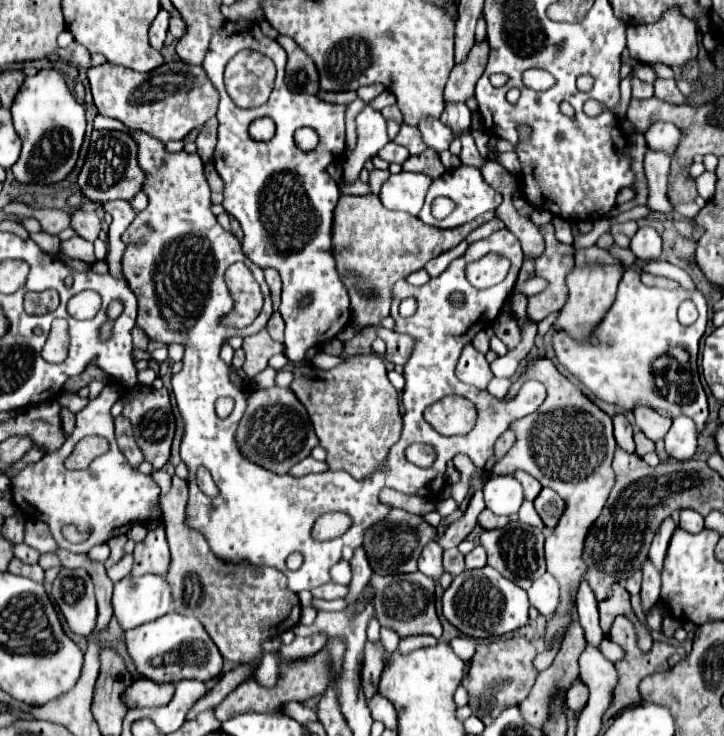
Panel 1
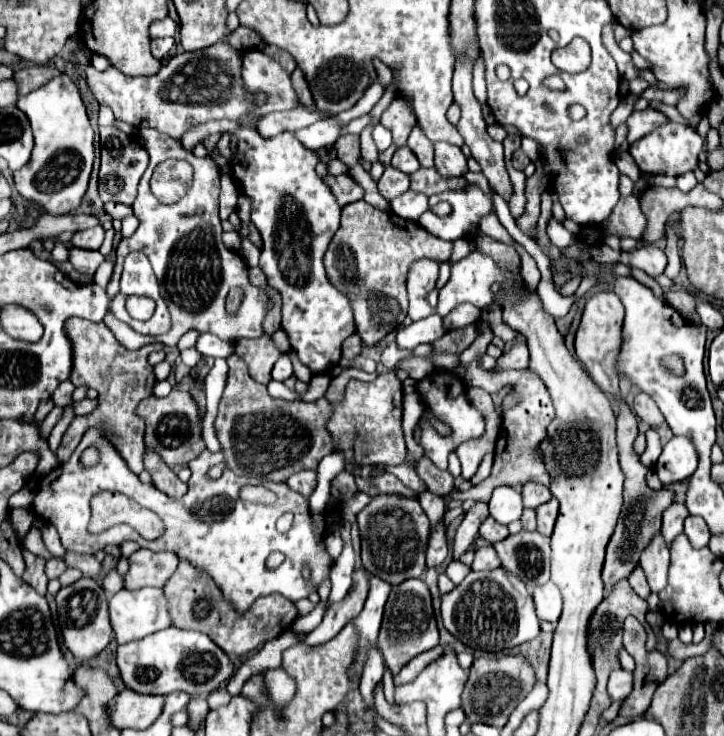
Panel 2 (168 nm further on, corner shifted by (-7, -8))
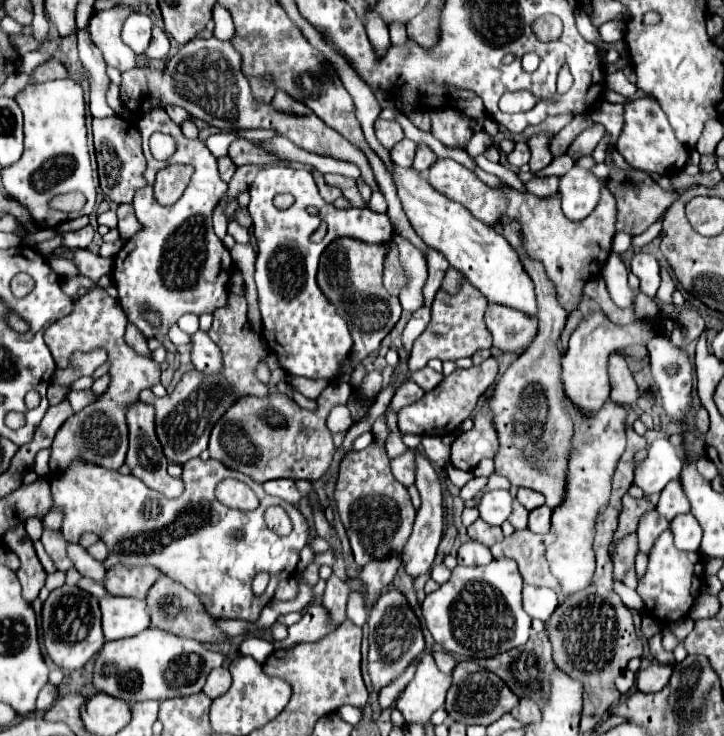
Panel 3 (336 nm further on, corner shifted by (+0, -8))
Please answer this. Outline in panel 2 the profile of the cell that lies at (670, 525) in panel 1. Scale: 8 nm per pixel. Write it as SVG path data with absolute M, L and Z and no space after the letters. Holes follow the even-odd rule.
M673 503L665 513L663 513L663 529L661 529L661 535L667 543L667 547L671 547L671 541L683 533L683 521L685 517L689 515L687 507L681 505L681 503Z

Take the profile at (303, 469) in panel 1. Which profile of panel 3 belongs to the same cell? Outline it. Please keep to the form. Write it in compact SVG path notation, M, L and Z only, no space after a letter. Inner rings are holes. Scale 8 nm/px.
M272 479L272 481L266 481L264 483L264 491L268 495L284 499L290 505L298 505L298 501L300 501L300 493L298 493L298 489L296 489L292 479Z

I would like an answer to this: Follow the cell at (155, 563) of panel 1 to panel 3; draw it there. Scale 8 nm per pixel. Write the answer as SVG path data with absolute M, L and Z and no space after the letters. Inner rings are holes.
M112 567L104 575L104 587L110 595L144 599L158 577L160 571L152 567Z

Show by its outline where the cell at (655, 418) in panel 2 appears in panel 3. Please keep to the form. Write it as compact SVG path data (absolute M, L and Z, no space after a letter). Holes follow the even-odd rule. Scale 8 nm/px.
M616 351L608 357L608 373L610 373L610 385L612 385L610 399L616 403L622 403L622 405L634 405L640 393L638 393L634 377L628 369L626 359Z

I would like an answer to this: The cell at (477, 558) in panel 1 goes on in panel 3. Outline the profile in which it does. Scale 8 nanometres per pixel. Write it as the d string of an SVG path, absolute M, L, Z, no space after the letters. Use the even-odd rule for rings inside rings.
M468 541L458 549L458 565L488 565L492 553L488 547L476 541Z

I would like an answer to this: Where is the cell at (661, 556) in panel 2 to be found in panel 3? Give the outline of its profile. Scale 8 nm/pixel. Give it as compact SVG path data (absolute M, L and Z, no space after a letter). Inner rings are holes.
M656 509L644 513L644 517L640 519L640 525L638 525L638 547L640 547L640 551L648 553L652 549L656 537L662 531L666 531L668 525L670 523Z

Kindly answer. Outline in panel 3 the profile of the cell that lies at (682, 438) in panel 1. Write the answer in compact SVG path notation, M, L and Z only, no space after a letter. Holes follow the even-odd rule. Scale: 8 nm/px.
M656 439L648 447L648 455L634 469L634 485L638 485L644 495L654 495L664 489L664 485L678 477L682 471L682 461L678 451L668 439Z

